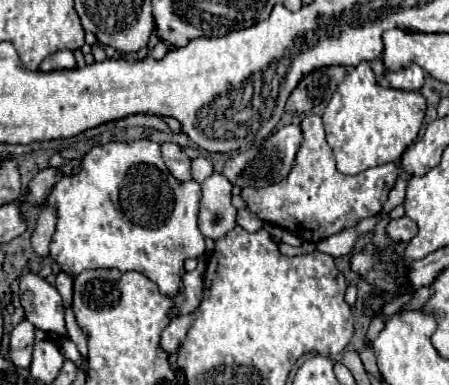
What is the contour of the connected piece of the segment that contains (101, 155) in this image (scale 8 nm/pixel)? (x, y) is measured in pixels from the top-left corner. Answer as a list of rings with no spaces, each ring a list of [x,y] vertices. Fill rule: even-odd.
[[[142,139],[142,141],[134,141],[134,143],[106,143],[100,147],[94,147],[86,153],[86,157],[82,159],[82,171],[78,175],[70,175],[70,177],[62,177],[54,189],[48,195],[48,205],[56,207],[58,211],[58,223],[56,223],[56,233],[52,237],[50,243],[50,257],[54,261],[60,263],[62,271],[70,273],[70,275],[80,275],[86,269],[98,269],[98,267],[106,267],[106,269],[120,269],[120,271],[138,271],[144,277],[148,277],[150,281],[154,281],[160,287],[162,295],[176,295],[180,291],[182,285],[182,273],[184,273],[184,259],[188,257],[200,257],[204,253],[204,235],[198,229],[198,209],[200,209],[200,185],[196,181],[178,181],[174,177],[170,177],[170,171],[166,169],[162,157],[160,157],[160,145]]]

